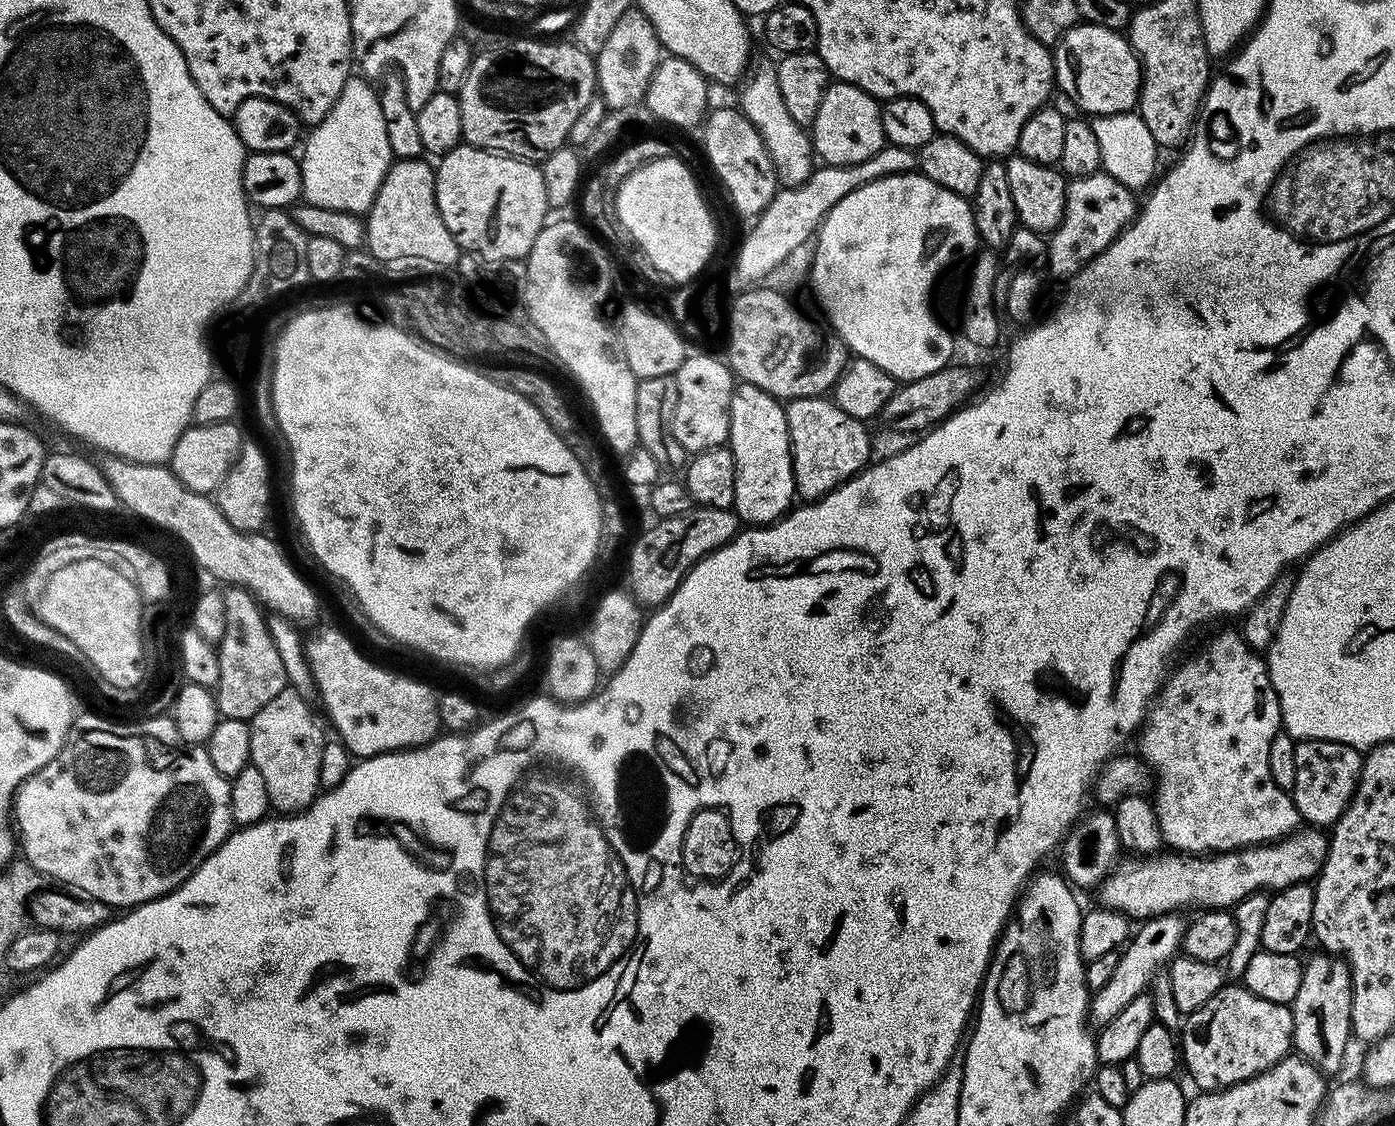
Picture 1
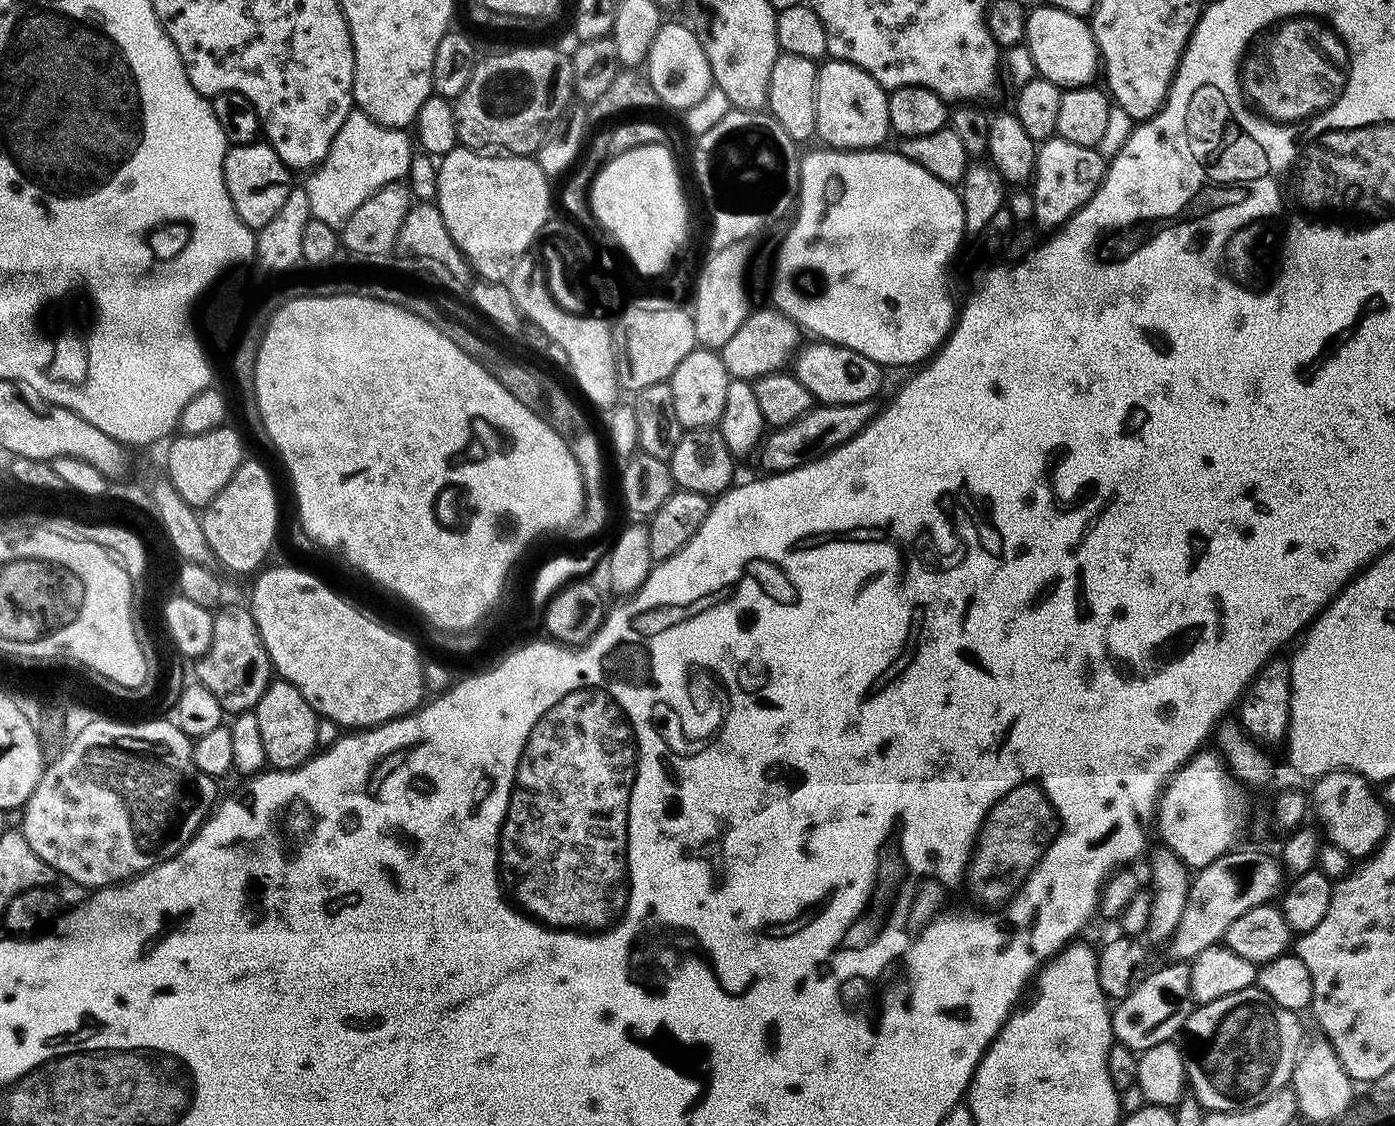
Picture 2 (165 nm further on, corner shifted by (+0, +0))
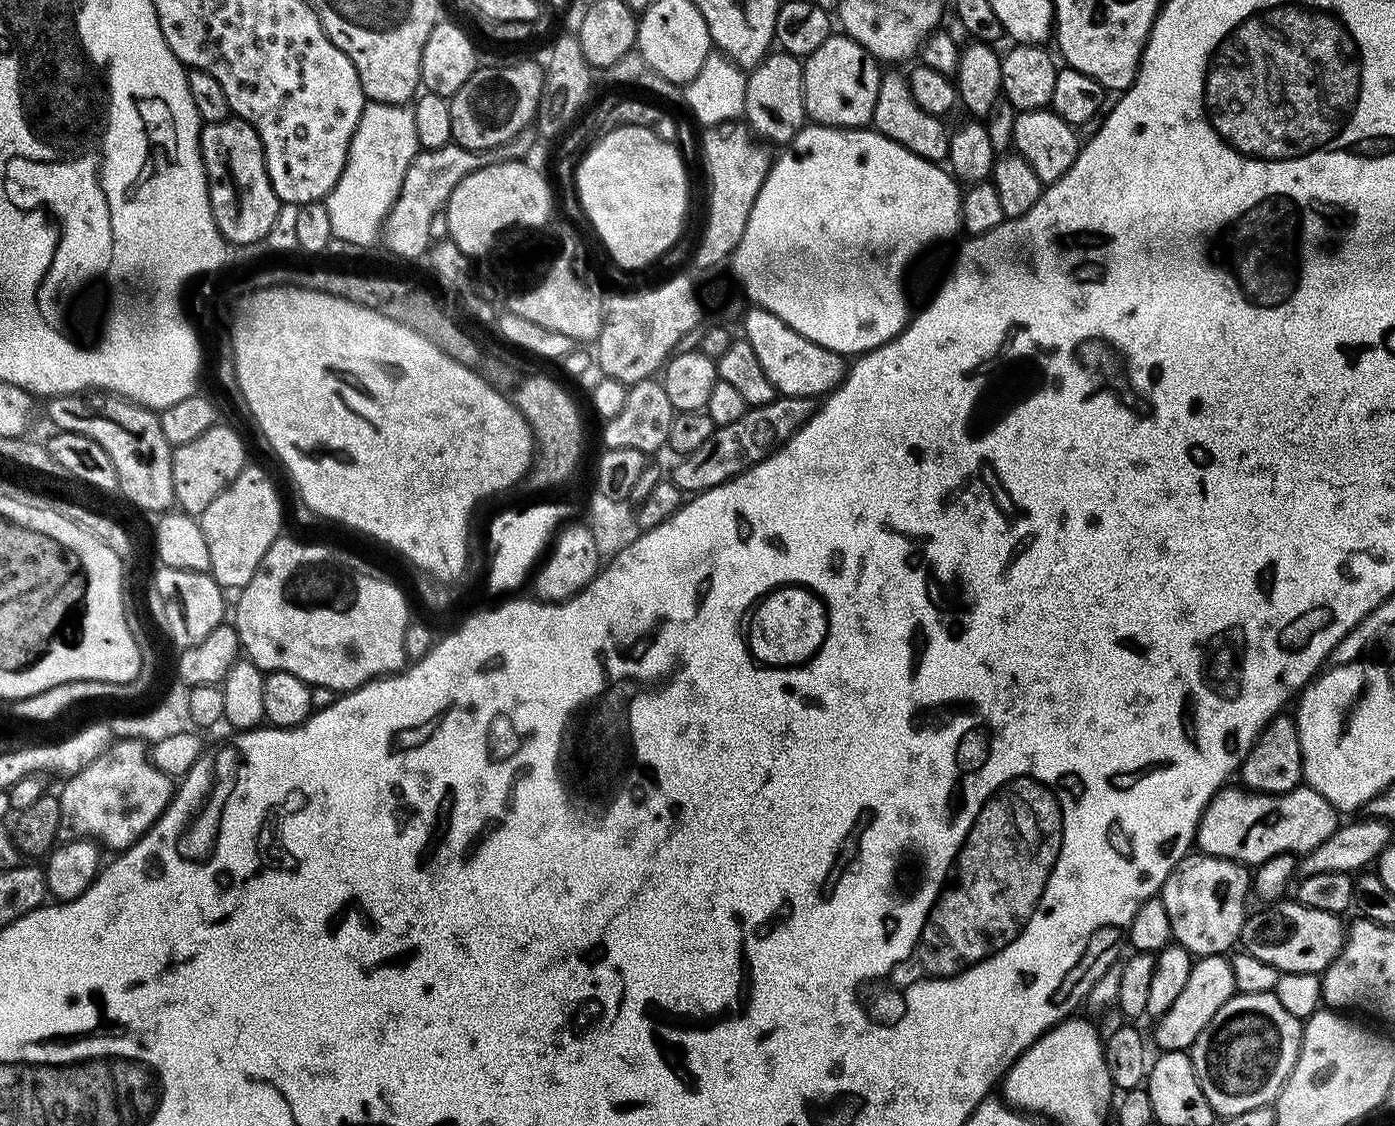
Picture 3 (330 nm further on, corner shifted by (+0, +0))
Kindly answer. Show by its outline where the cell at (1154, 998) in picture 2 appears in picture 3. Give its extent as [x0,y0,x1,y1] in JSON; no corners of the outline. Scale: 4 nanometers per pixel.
[1151,954,1237,1052]

